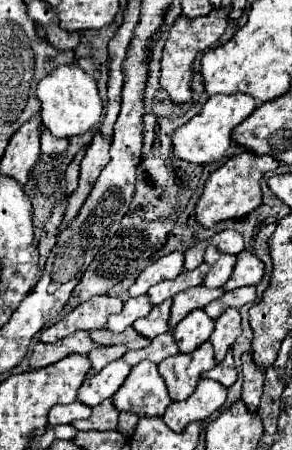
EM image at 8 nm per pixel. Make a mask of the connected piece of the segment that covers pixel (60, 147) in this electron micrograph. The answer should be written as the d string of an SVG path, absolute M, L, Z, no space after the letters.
M43 129L41 133L41 151L47 153L47 155L61 155L65 153L69 147L69 141L67 139L57 139L53 135L49 135L47 129Z

